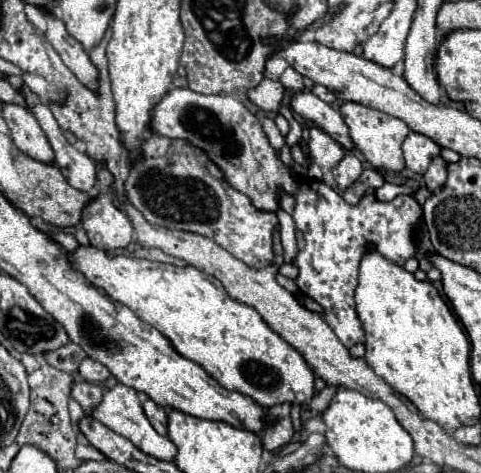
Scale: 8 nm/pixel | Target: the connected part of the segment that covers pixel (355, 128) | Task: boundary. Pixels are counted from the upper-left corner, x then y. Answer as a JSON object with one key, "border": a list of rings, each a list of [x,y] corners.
{"border":[[[342,103],[340,107],[340,115],[344,117],[348,129],[350,129],[350,137],[354,141],[354,145],[364,153],[364,157],[378,169],[388,169],[388,171],[400,171],[404,169],[404,157],[402,157],[402,141],[404,137],[408,135],[408,127],[404,121],[396,119],[396,117],[390,117],[390,115],[384,115],[376,109],[370,109],[370,107],[364,107],[360,103]]]}

